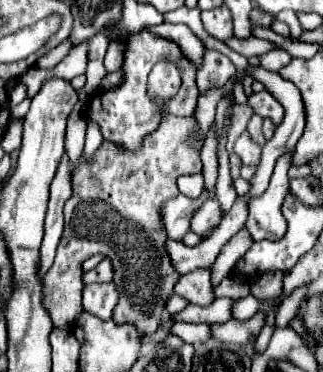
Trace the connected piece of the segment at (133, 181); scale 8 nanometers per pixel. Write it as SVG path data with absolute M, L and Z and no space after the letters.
M161 112L161 124L159 128L143 142L143 148L139 152L125 152L123 148L113 146L111 142L103 142L99 150L95 152L93 160L87 164L83 158L79 166L73 168L73 196L65 202L65 232L61 236L57 256L53 266L43 278L43 304L51 314L51 320L57 328L71 330L75 324L75 318L81 314L81 290L83 290L83 270L81 264L87 260L87 256L103 254L111 260L115 270L115 286L119 286L119 302L115 306L112 319L117 324L131 322L135 324L143 334L153 334L159 326L163 316L167 314L165 304L173 294L173 288L181 274L173 268L171 258L165 250L165 242L169 240L163 230L161 220L161 208L167 198L175 198L179 194L175 180L181 174L195 174L201 172L201 146L203 138L197 136L197 120L195 114L189 118L177 118L169 112Z

